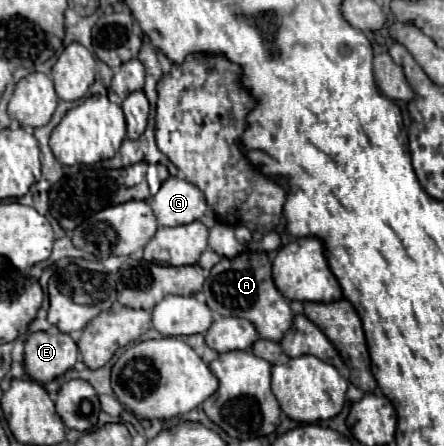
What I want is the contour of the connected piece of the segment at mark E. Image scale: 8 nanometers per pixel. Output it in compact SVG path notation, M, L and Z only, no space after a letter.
M56 326L48 331L34 332L26 338L24 370L40 384L62 376L76 364L76 360L76 342L68 334L62 334Z

